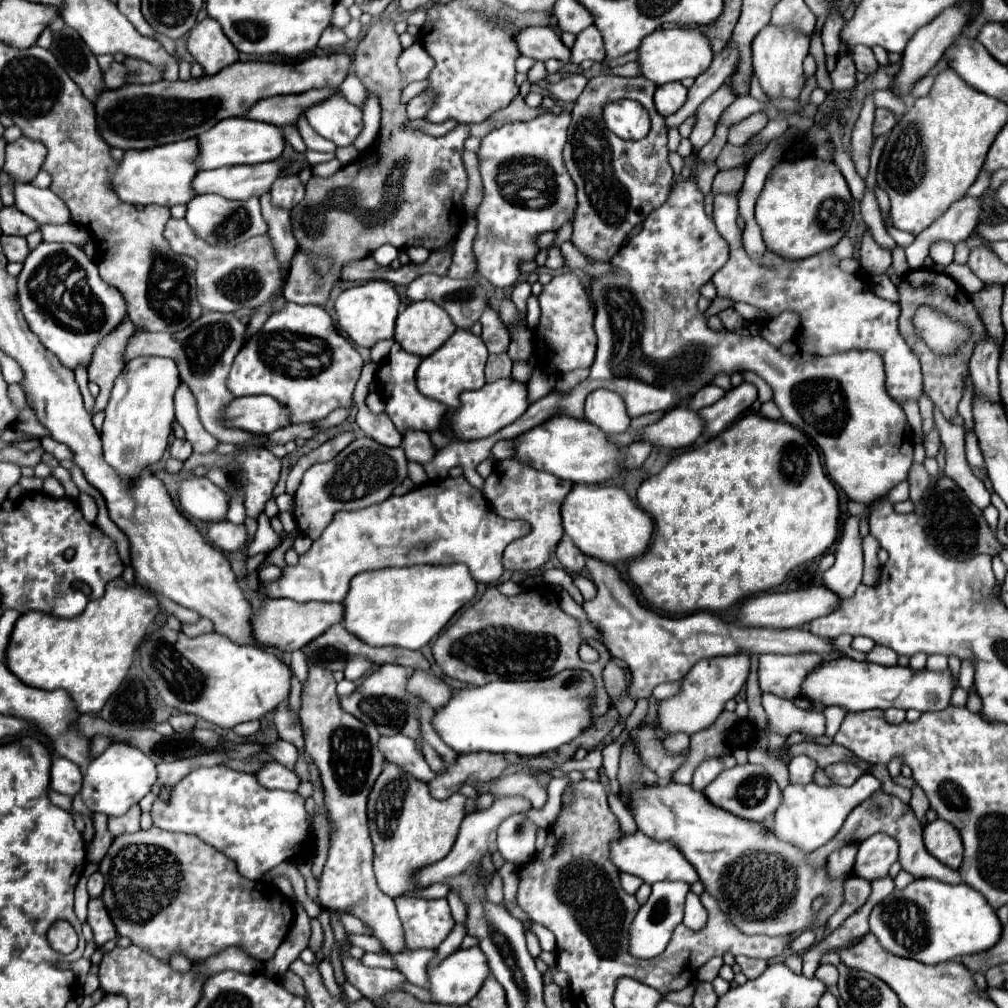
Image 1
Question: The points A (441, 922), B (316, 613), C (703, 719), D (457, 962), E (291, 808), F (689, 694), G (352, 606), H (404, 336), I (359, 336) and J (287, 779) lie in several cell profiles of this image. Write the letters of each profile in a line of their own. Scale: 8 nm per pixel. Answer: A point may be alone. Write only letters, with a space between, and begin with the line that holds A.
A
B
C F
D
E
G
H
I
J

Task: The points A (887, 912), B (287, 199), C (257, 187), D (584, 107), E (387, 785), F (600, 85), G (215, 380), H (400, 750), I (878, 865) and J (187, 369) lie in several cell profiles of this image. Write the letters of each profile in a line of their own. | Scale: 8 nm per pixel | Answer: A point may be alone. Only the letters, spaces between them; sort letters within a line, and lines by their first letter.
A
B
C
D F
E
G J
H
I

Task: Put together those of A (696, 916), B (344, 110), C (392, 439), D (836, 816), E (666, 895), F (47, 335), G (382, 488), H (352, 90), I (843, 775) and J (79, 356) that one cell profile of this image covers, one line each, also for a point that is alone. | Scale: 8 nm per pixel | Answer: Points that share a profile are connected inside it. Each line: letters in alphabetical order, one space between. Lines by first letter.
A
B
C
D
E
F J
G
H
I

